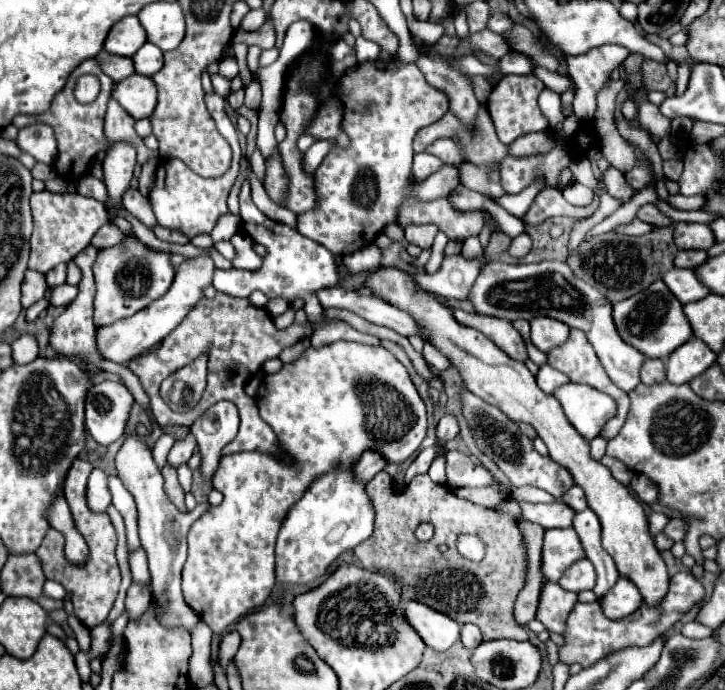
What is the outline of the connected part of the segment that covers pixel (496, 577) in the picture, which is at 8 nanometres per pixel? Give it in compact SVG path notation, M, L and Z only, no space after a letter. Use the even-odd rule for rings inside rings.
M379 471L369 483L367 483L367 495L375 507L375 531L373 535L363 541L359 547L353 549L355 559L361 563L361 567L371 569L375 573L393 577L399 583L401 599L403 601L419 601L427 607L433 607L439 613L449 615L457 623L473 623L481 629L483 641L493 639L515 639L515 641L527 641L527 631L515 623L513 619L513 601L517 593L523 587L525 581L525 545L521 539L521 533L517 529L517 521L511 517L501 517L493 509L485 509L479 505L473 505L465 499L459 499L453 495L453 491L447 485L439 485L429 479L429 475L417 475L413 481L403 489L397 491L391 477L385 471ZM421 523L433 523L435 533L427 543L419 543L413 535L417 525ZM461 533L473 533L485 543L485 559L481 563L473 563L463 559L457 553L455 541ZM445 543L449 547L447 553L439 553L437 547Z

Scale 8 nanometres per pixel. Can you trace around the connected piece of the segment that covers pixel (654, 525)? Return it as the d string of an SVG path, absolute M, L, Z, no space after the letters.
M651 513L651 515L649 515L649 531L651 531L653 535L661 533L663 527L667 525L667 521L669 520L663 513Z

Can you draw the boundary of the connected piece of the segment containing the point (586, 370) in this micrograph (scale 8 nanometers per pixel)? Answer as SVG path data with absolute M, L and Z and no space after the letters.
M571 329L571 335L569 335L567 343L563 343L563 345L559 345L559 347L555 347L555 349L551 349L551 351L547 353L547 365L551 365L553 369L565 373L565 375L569 377L569 381L591 385L591 387L595 387L595 389L611 395L611 397L617 401L617 415L613 415L613 417L605 423L605 427L603 427L603 431L601 431L601 435L603 435L607 441L613 439L613 437L621 431L621 427L623 427L623 423L625 423L625 419L627 419L627 413L629 413L629 395L627 395L625 391L621 391L621 389L609 379L609 375L605 373L603 365L599 363L599 357L595 355L591 343L585 339L583 331Z

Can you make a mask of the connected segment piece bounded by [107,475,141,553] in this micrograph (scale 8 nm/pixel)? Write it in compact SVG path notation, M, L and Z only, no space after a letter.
M109 475L107 483L109 483L111 497L113 497L113 505L117 507L117 511L125 519L125 527L127 527L127 551L135 553L141 547L139 535L137 535L137 507L135 507L135 501L133 501L131 493L123 487L123 483L121 483L121 479L117 475Z

